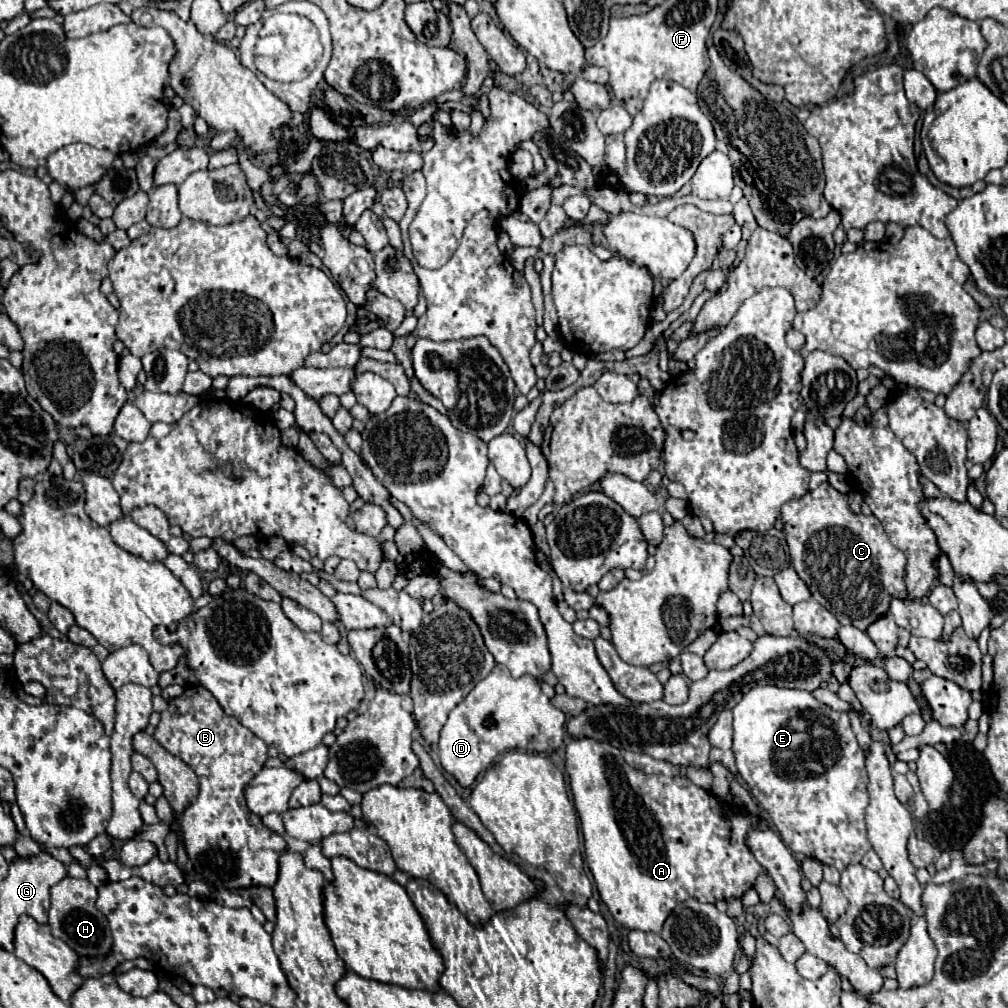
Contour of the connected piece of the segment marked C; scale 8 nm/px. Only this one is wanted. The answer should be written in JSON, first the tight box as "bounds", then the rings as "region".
{"bounds":[782,482,906,630],"region":[[[828,482],[820,484],[812,492],[806,492],[798,500],[786,502],[782,506],[782,522],[794,570],[808,584],[812,598],[828,608],[840,620],[840,624],[852,624],[860,630],[866,630],[868,624],[886,614],[892,596],[906,598],[906,586],[902,580],[906,556],[892,546],[882,524],[874,516],[852,514],[848,510],[848,498],[836,492]]]}

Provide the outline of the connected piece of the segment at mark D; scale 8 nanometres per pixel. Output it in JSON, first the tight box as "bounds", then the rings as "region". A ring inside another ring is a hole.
{"bounds":[438,664,566,786],"region":[[[496,664],[496,668],[480,680],[472,692],[450,712],[442,732],[438,758],[442,768],[452,774],[460,786],[472,786],[480,772],[484,772],[492,760],[504,750],[522,748],[528,752],[552,752],[564,742],[566,716],[552,706],[550,698],[540,690],[540,684],[532,676],[512,678],[508,668]]]}

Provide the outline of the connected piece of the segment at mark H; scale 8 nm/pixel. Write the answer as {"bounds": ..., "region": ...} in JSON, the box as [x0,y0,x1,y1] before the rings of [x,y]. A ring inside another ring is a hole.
{"bounds":[50,876,112,960],"region":[[[66,876],[56,886],[50,888],[52,906],[50,906],[50,930],[52,936],[64,940],[78,956],[104,960],[112,952],[112,932],[106,916],[96,908],[98,890],[90,880],[76,880]]]}

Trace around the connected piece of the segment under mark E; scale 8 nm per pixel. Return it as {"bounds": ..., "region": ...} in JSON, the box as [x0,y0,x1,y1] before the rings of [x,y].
{"bounds":[734,686,870,870],"region":[[[756,686],[734,706],[734,744],[738,774],[746,780],[756,804],[778,830],[786,848],[802,852],[836,870],[858,864],[870,850],[864,826],[864,808],[868,806],[864,750],[860,748],[848,712],[836,712],[818,702],[810,692],[778,686]]]}

